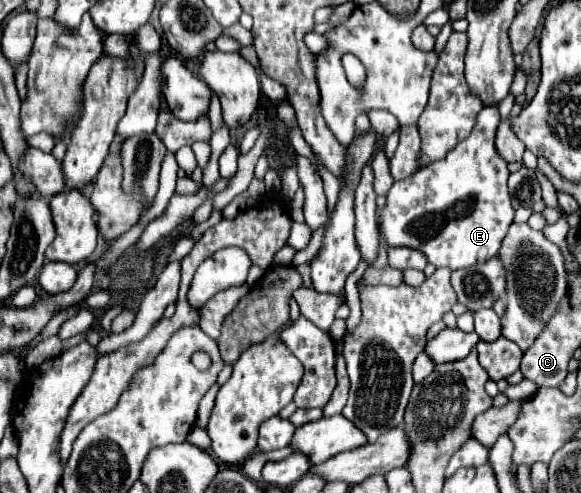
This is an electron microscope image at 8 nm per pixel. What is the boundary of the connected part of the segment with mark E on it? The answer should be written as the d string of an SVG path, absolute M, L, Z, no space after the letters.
M496 106L482 108L476 128L446 158L432 162L412 176L394 182L386 206L378 210L378 226L386 246L420 250L436 268L468 268L498 254L512 224L508 196L508 164L496 152L494 136L500 122Z

